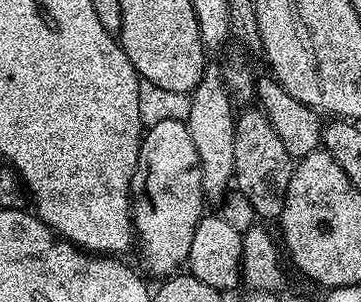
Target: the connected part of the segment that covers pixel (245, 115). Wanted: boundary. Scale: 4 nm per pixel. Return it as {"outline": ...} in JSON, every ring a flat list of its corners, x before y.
{"outline":[[259,107,245,109,236,114,235,127,235,163,233,175,236,192,247,195,251,207,258,218,280,218,283,203,287,195,287,183,291,183,291,175,295,164,287,147,283,147,283,139,275,135,275,127,267,119,265,112]]}

